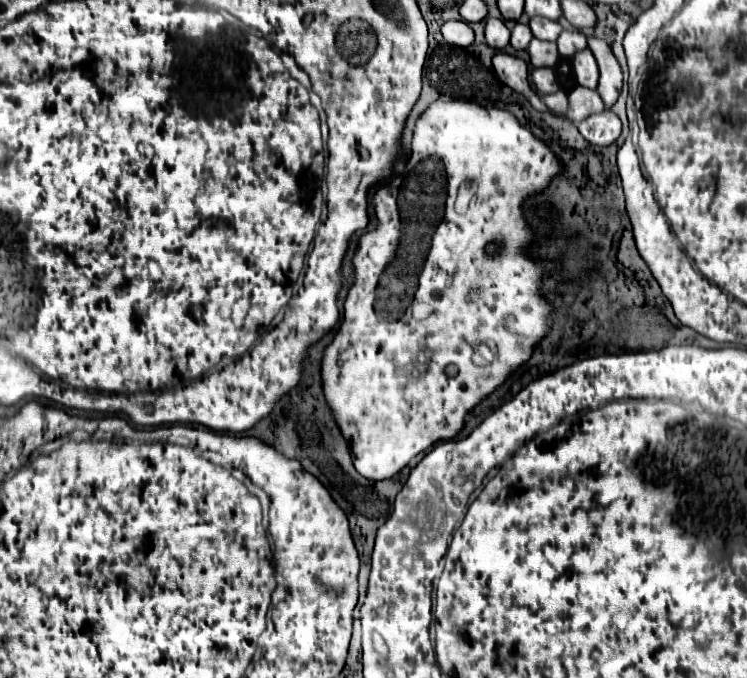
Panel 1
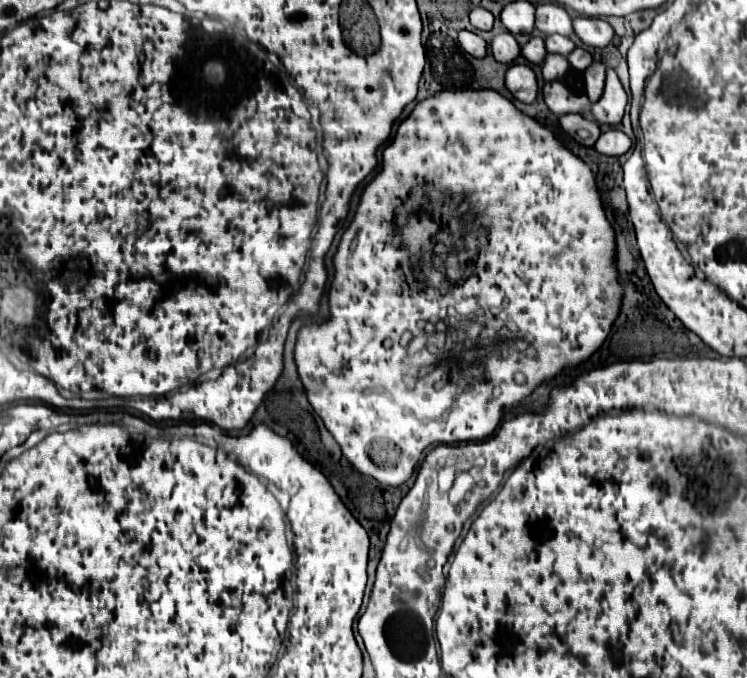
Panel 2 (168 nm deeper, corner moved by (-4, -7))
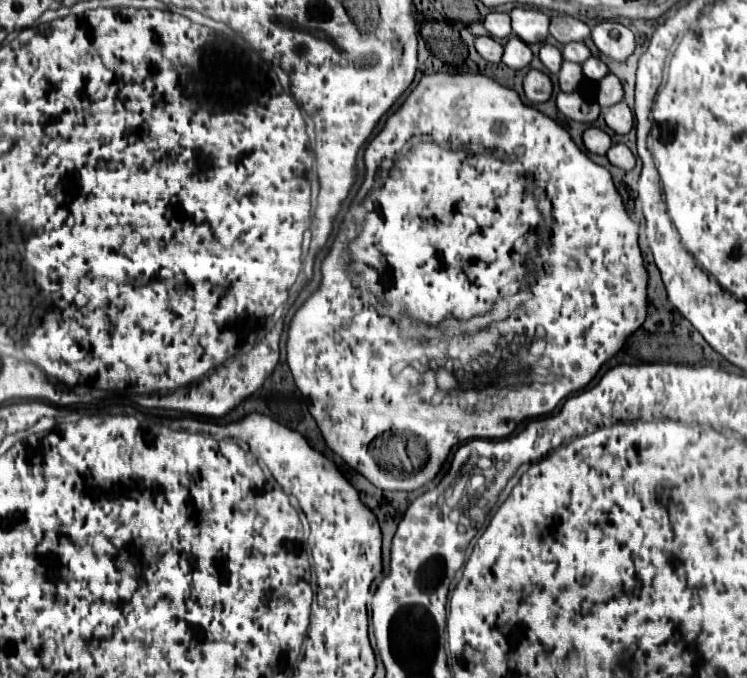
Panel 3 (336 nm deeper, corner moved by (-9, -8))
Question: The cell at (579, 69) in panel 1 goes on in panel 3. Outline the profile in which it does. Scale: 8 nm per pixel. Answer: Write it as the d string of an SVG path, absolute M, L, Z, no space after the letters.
M613 73L605 75L597 85L599 85L599 89L597 89L597 101L599 101L599 105L603 109L607 109L607 107L611 107L611 105L615 105L615 103L619 103L623 99L621 81Z

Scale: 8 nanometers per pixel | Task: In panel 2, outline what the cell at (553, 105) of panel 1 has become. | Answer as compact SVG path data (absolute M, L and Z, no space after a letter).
M566 114L560 118L560 126L582 146L594 146L600 136L600 126L592 120L586 120L578 114Z

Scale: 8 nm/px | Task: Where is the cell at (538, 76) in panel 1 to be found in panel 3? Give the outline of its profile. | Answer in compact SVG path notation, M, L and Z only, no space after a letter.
M573 91L573 93L559 93L557 95L557 109L573 119L573 121L581 121L581 123L593 123L599 117L599 105L597 103L585 103L583 97Z

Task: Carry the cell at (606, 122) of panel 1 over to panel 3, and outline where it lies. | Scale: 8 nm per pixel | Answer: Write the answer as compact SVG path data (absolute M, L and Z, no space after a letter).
M619 141L611 145L611 149L607 151L607 159L621 169L633 169L635 167L633 153L629 151L629 147L625 143L619 143Z

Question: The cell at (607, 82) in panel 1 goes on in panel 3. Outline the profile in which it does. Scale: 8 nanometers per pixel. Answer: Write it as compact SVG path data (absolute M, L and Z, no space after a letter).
M619 101L619 103L613 105L613 107L607 107L607 109L603 111L603 117L605 117L607 127L613 129L613 131L619 133L619 135L629 133L631 127L633 127L633 113L631 113L631 109L627 107L625 101Z

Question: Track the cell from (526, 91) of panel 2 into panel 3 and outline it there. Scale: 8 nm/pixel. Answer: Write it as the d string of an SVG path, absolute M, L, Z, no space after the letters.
M531 69L523 79L523 91L529 103L545 103L553 93L553 83L549 75Z

